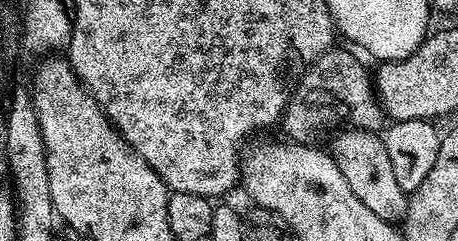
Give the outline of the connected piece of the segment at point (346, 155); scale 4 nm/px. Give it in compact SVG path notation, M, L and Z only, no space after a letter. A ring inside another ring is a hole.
M344 129L340 136L330 146L331 154L336 160L338 169L342 169L342 177L354 189L358 201L378 213L387 223L399 224L404 214L408 212L409 192L398 185L394 178L394 168L390 165L390 157L386 153L386 145L383 138L375 131L357 131L355 129Z

